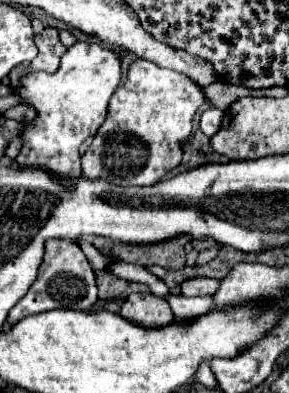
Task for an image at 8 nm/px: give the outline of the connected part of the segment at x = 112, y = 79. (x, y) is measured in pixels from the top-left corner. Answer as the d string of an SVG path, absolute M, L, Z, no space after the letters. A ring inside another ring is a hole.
M78 42L72 48L66 50L66 54L60 60L60 68L56 74L46 72L32 72L22 78L22 86L18 94L24 98L26 104L32 104L38 110L36 120L24 124L22 128L22 152L18 154L16 162L22 168L38 168L46 170L56 178L78 182L82 176L80 172L80 146L88 136L94 136L98 128L104 122L104 116L108 112L108 100L114 94L116 86L122 80L122 54L116 50L110 50L106 46L94 44L94 42Z

